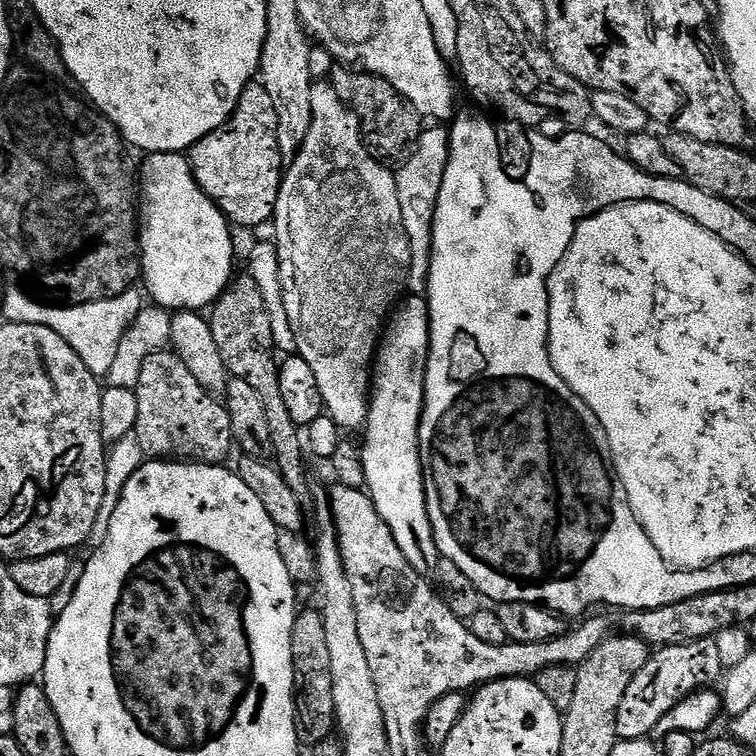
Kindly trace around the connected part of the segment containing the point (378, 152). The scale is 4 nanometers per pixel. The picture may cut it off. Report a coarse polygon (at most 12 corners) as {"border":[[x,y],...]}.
{"border":[[336,66],[332,88],[377,157],[403,157],[422,117],[390,82]]}

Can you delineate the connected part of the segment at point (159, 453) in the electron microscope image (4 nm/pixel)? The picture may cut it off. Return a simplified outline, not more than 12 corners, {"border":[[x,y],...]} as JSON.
{"border":[[175,352],[134,386],[145,457],[219,465],[230,414]]}

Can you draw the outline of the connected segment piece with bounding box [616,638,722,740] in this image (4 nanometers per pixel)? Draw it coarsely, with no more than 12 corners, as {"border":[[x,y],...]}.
{"border":[[715,639],[653,651],[616,710],[620,740],[651,737],[721,676]]}

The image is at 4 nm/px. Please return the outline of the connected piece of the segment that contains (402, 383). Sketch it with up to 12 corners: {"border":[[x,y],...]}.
{"border":[[413,294],[370,369],[366,491],[417,572],[437,559],[420,465],[430,326]]}

